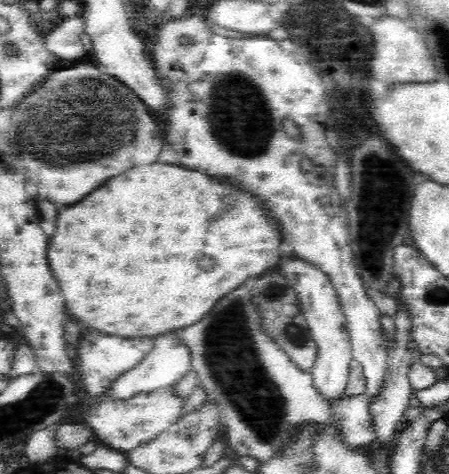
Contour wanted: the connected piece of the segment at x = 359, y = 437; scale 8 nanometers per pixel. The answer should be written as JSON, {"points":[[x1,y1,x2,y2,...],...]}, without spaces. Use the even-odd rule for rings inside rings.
{"points":[[349,396,337,402,337,414,343,424,343,440,351,448,363,448,375,442,373,416,369,412,369,396]]}

